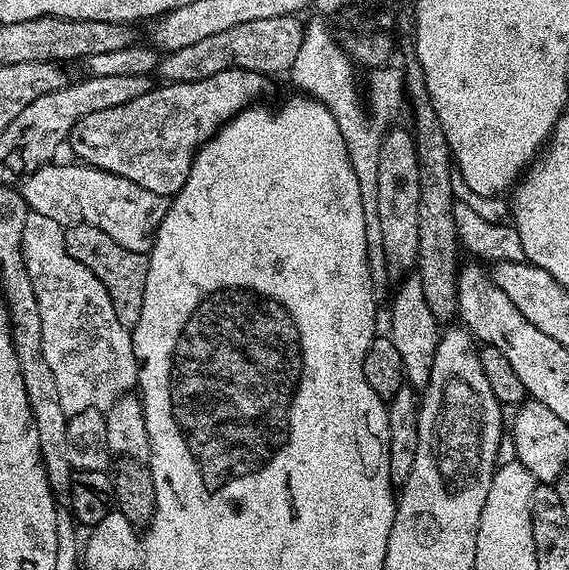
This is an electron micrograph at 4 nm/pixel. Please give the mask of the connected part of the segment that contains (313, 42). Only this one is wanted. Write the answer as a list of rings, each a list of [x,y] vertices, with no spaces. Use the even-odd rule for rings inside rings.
[[[307,22],[301,50],[289,73],[289,79],[296,91],[309,98],[316,98],[329,112],[333,112],[333,120],[337,120],[337,128],[341,128],[341,136],[347,144],[347,151],[353,164],[353,172],[357,176],[357,184],[361,188],[361,204],[365,208],[365,240],[367,241],[367,263],[371,273],[371,283],[377,292],[383,292],[389,283],[387,265],[385,264],[385,244],[381,244],[381,223],[377,220],[377,164],[379,163],[379,146],[383,135],[392,125],[395,113],[404,109],[402,69],[389,70],[379,68],[371,78],[371,87],[367,90],[367,102],[371,105],[371,118],[363,111],[359,103],[359,90],[355,87],[355,74],[351,71],[353,62],[345,53],[344,47],[335,43],[331,30],[323,22]]]

